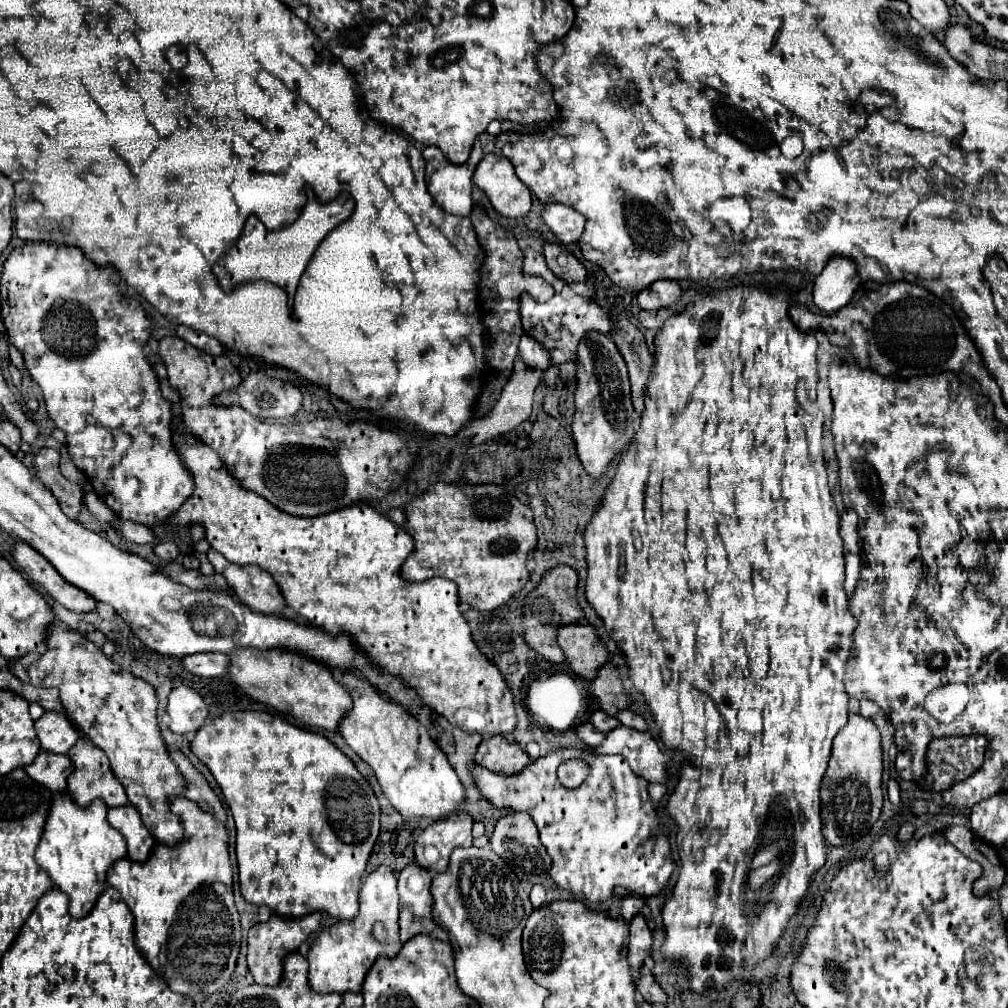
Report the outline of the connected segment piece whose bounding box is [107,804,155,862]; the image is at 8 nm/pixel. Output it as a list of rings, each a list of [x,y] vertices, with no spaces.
[[[131,804],[109,808],[107,822],[125,836],[127,856],[131,860],[139,860],[139,862],[147,860],[147,856],[151,854],[151,848],[155,846],[155,840],[149,834],[149,830],[143,826],[139,812]]]

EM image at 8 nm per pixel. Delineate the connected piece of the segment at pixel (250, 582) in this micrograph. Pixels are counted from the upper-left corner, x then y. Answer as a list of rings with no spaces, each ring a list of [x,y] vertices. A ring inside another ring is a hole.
[[[209,550],[207,558],[213,564],[215,572],[225,576],[229,590],[235,598],[239,598],[239,602],[261,614],[285,612],[285,598],[281,598],[277,582],[273,582],[273,578],[265,570],[261,570],[259,566],[237,566],[221,558],[217,550]]]

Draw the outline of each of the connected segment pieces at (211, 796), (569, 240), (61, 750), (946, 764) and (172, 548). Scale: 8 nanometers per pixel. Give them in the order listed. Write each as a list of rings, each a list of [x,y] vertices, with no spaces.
[[[169,750],[169,756],[171,760],[177,764],[179,772],[183,774],[185,778],[185,792],[183,796],[197,802],[197,806],[201,806],[205,812],[213,814],[217,820],[225,822],[225,810],[223,810],[223,804],[219,802],[217,794],[211,790],[211,786],[207,784],[207,780],[193,768],[193,764],[185,758],[183,752],[179,750]]]
[[[557,202],[545,204],[543,220],[551,228],[551,232],[557,236],[557,240],[565,246],[577,242],[585,228],[585,218],[577,210]]]
[[[45,712],[37,722],[35,730],[41,742],[41,748],[55,754],[67,754],[71,746],[79,740],[79,732],[75,726],[67,720],[65,714],[57,712]]]
[[[967,736],[967,738],[939,738],[929,744],[927,752],[927,776],[925,782],[921,780],[921,786],[925,784],[933,792],[945,792],[949,790],[955,782],[961,782],[969,776],[973,776],[981,764],[983,764],[983,754],[985,754],[987,740],[983,736]]]
[[[161,542],[161,544],[157,544],[157,546],[155,546],[155,554],[157,554],[159,558],[163,558],[163,560],[171,562],[171,560],[175,560],[175,558],[177,558],[179,548],[177,548],[177,544],[175,544],[175,542]]]

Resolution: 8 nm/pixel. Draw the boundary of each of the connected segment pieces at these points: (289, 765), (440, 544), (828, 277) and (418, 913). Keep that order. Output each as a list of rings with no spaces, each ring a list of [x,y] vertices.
[[[239,710],[235,714],[223,714],[215,718],[213,722],[205,724],[195,738],[191,740],[191,752],[211,770],[213,778],[217,780],[223,798],[235,818],[235,828],[237,828],[237,864],[239,864],[239,882],[241,882],[241,894],[247,902],[251,904],[267,904],[275,914],[287,916],[287,918],[299,918],[311,912],[327,912],[339,920],[349,920],[359,912],[359,886],[361,886],[361,874],[365,870],[367,858],[373,850],[373,844],[379,836],[379,802],[369,786],[369,782],[359,774],[355,764],[335,746],[331,744],[325,736],[301,730],[287,720],[283,720],[277,714],[271,712],[259,712],[259,710]]]
[[[435,484],[425,494],[413,498],[405,506],[407,524],[405,530],[413,536],[415,550],[401,566],[401,576],[409,582],[423,582],[435,576],[449,578],[459,588],[459,602],[469,604],[475,610],[495,610],[503,606],[515,592],[519,592],[529,580],[525,570],[527,558],[537,544],[533,512],[515,494],[495,484]]]
[[[835,256],[813,284],[813,302],[821,312],[833,314],[849,302],[857,286],[859,276],[855,270],[855,262]]]
[[[409,864],[399,874],[399,928],[401,942],[417,934],[433,934],[437,928],[431,916],[431,874],[417,866]]]

